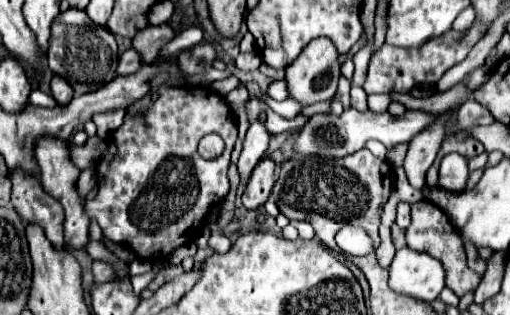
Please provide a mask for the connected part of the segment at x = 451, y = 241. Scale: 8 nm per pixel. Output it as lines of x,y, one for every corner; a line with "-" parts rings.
425,199
413,203
411,205
411,225
407,227
405,237
407,237
407,247
411,247
413,251
429,253
431,257
441,261
441,265
445,267
445,287
449,287
455,295
463,297
469,289
475,289
479,285
481,277
467,267
467,257
465,257
461,237
457,235
455,227
449,223
449,217
437,205
429,203

